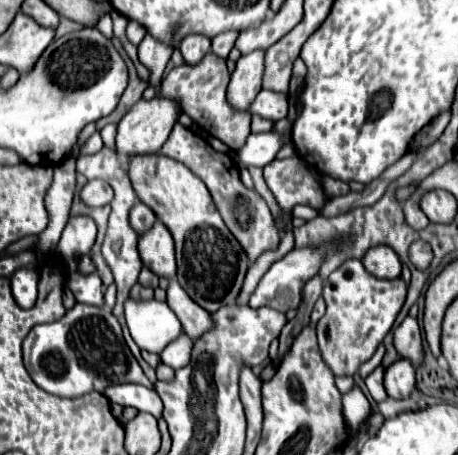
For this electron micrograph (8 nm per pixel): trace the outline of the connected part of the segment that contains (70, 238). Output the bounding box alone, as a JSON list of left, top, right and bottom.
[57,216,97,258]

